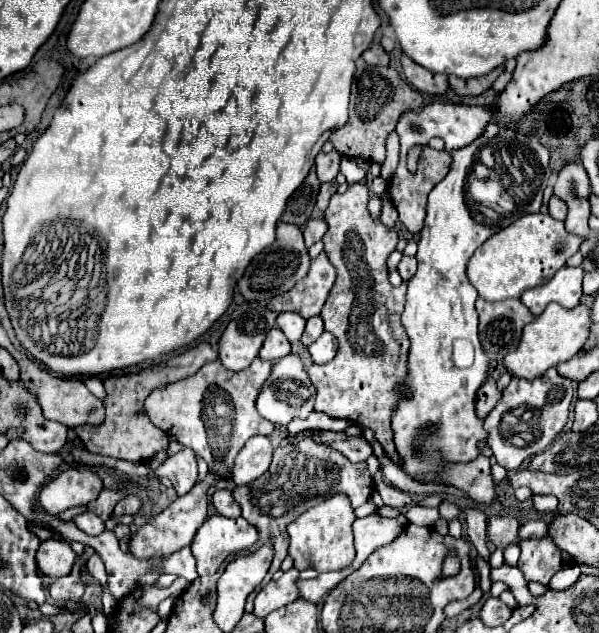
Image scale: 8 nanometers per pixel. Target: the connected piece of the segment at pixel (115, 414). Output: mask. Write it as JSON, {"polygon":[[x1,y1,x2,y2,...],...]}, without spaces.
{"polygon":[[199,343,193,349,169,359,167,363,157,363,151,369,143,369,143,371,119,371,113,373,113,377,109,375,105,379,105,389,107,389,107,399,105,409,107,409,107,419,103,425,95,427,95,425,79,425,75,427,75,433,79,435,79,439,85,443,85,447,91,453,99,453,99,455,107,455,113,459,127,459,127,461,145,461,155,457,161,449,167,447,169,439,163,431,159,431,159,427,155,427,149,419,145,419,145,411,143,411,143,399,147,399,147,395,161,385,185,379,189,375,195,375,195,371,199,371,205,363,211,363,217,359,217,351,209,345,209,343]]}

